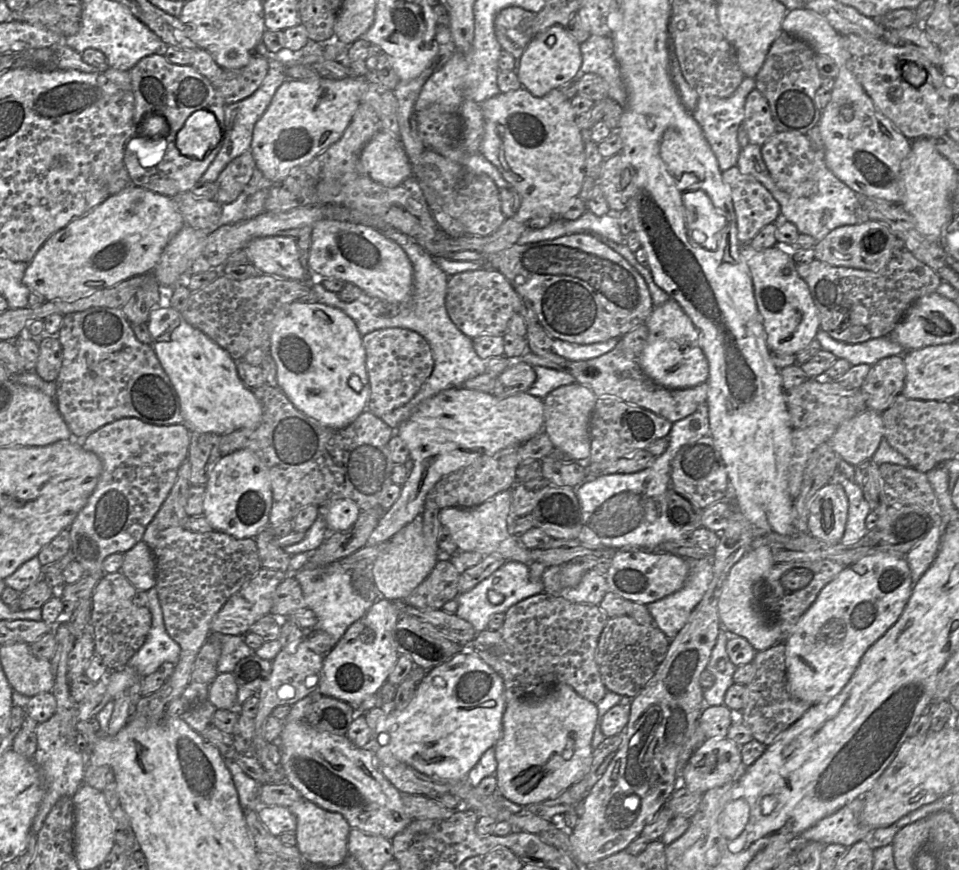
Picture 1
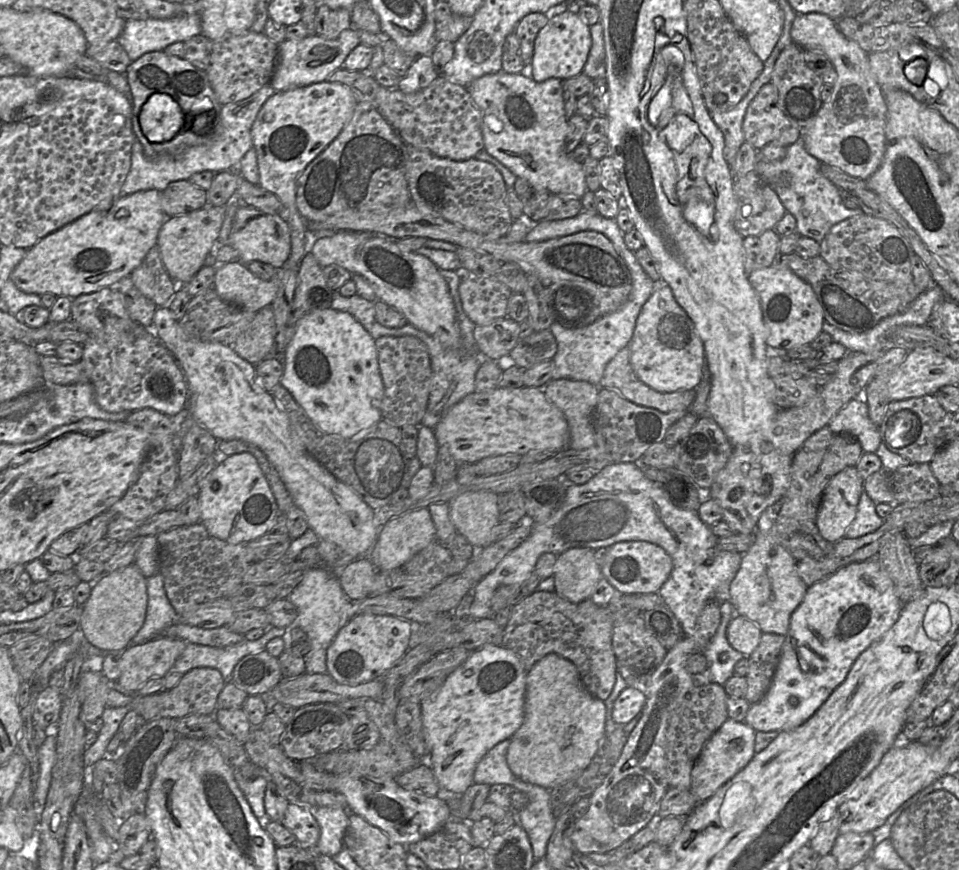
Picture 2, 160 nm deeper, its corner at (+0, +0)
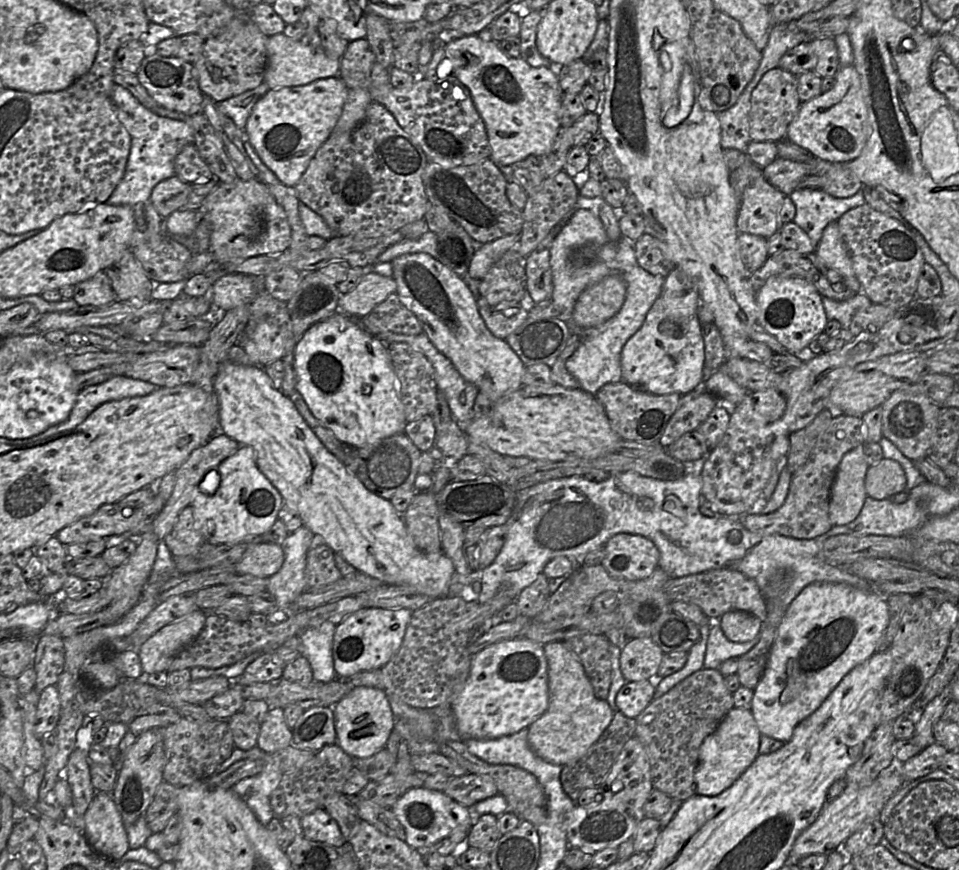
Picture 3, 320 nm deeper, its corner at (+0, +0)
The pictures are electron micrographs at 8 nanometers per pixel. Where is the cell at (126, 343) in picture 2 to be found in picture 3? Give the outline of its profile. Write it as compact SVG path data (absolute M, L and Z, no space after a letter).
M105 271L74 285L73 299L80 307L101 307L116 300L111 282Z

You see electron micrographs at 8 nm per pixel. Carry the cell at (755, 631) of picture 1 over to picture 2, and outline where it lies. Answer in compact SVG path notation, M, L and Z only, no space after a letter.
M766 509L758 520L754 543L742 556L737 574L731 581L729 602L735 610L735 615L749 619L759 627L762 633L786 636L791 615L801 604L806 589L807 586L797 571L797 561L777 540L775 523L768 517Z

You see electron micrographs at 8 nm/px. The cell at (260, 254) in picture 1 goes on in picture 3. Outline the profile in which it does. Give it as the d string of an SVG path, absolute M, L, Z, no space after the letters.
M259 180L218 182L198 211L211 228L208 251L221 265L281 253L290 245L291 227L286 213L270 193L268 185Z

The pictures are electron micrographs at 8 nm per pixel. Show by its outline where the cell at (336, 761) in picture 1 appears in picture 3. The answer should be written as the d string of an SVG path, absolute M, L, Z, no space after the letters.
M423 787L412 788L405 792L391 810L405 829L405 842L416 850L446 838L461 825L473 825L474 819L471 809L455 802L444 792Z

